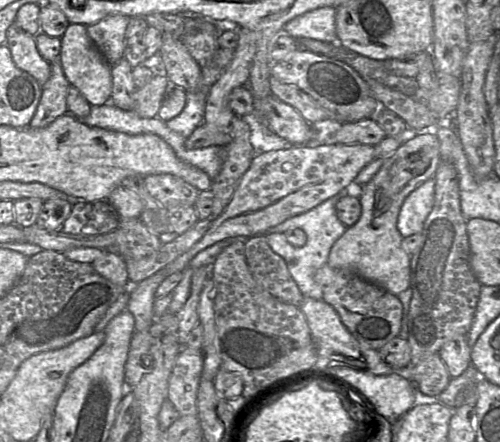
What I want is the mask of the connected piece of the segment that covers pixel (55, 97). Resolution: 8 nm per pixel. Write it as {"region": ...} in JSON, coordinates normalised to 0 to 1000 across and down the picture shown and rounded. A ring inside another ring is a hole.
{"region":[[[118,127],[102,140],[102,165],[84,195],[82,222],[58,287],[84,290],[134,253],[134,208],[142,195],[132,179]]]}

